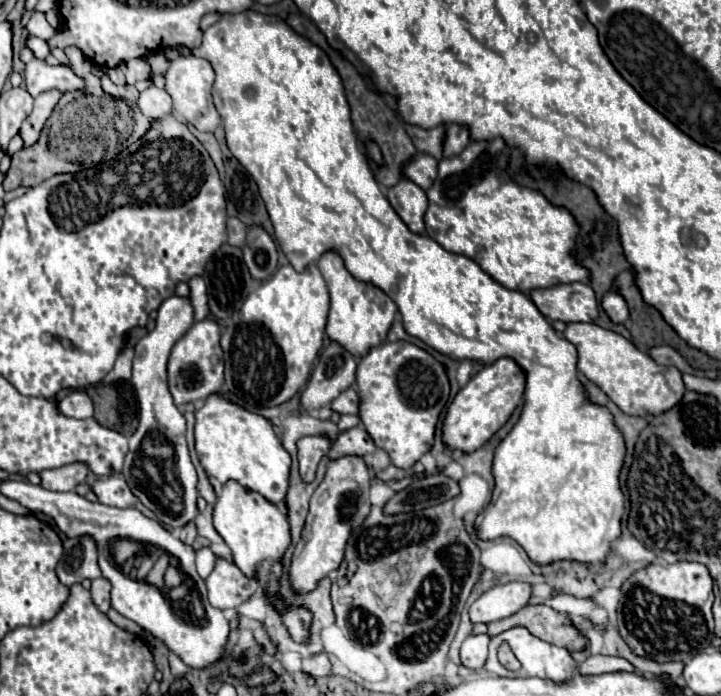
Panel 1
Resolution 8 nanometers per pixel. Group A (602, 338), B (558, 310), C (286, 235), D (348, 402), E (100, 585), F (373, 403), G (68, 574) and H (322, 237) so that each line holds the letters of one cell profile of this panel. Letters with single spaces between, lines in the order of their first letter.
A
B
C H
D
E
F
G

